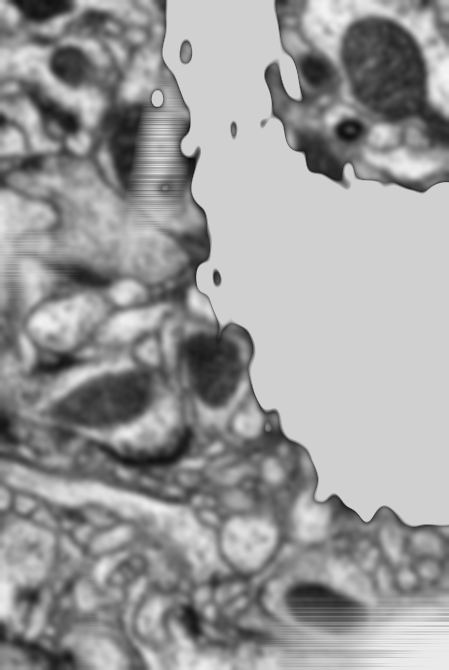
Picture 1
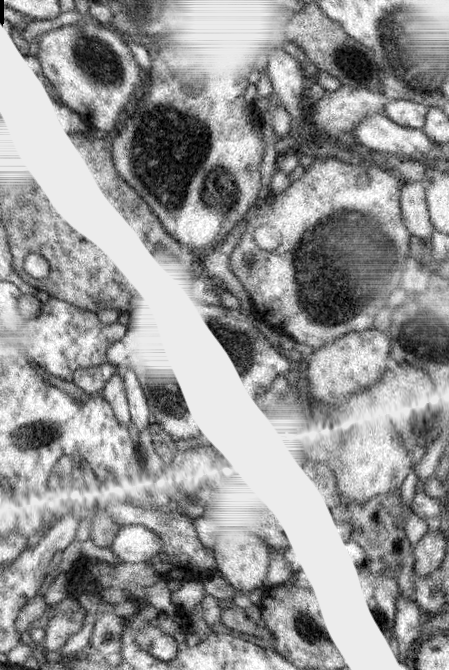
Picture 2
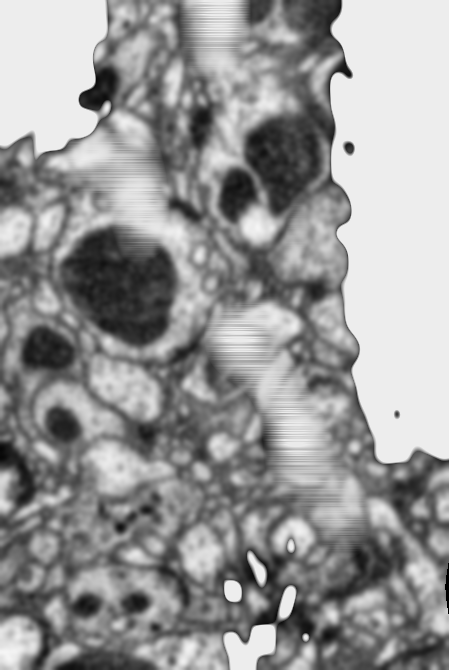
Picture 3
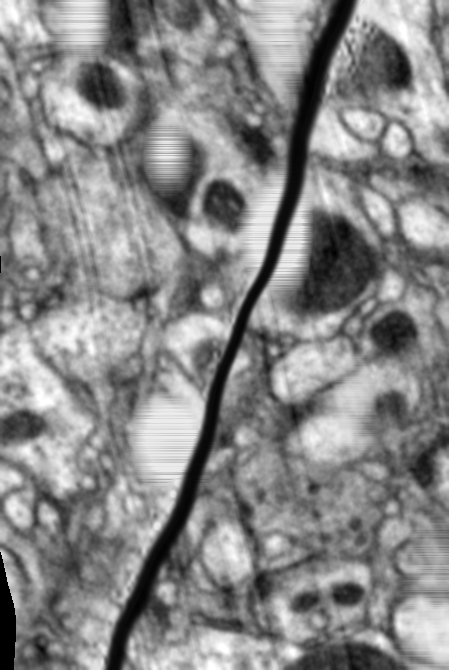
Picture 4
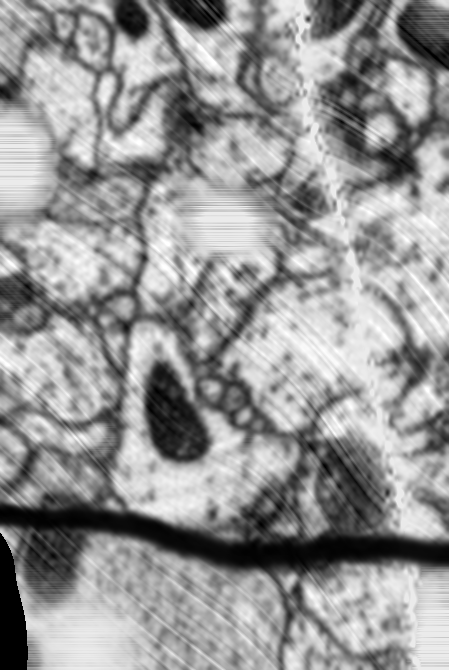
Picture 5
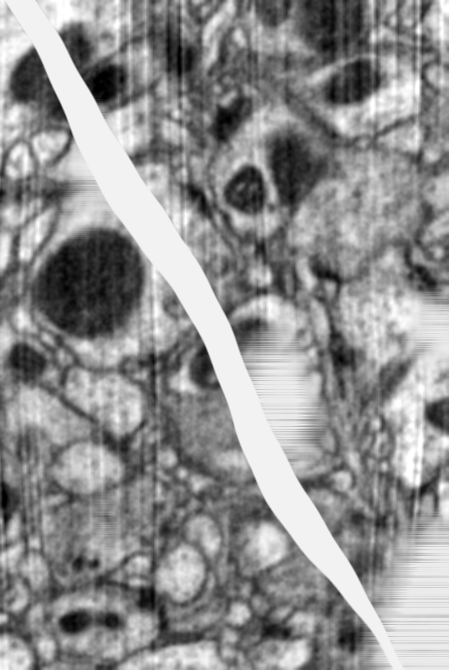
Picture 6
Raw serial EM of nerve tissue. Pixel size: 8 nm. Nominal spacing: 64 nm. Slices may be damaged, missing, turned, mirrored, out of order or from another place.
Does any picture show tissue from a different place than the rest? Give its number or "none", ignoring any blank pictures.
5

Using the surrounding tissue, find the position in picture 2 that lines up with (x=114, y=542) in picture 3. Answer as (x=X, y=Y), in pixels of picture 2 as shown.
(x=363, y=547)

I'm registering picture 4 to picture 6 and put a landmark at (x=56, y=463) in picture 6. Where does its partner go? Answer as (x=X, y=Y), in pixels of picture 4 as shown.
(x=367, y=431)

